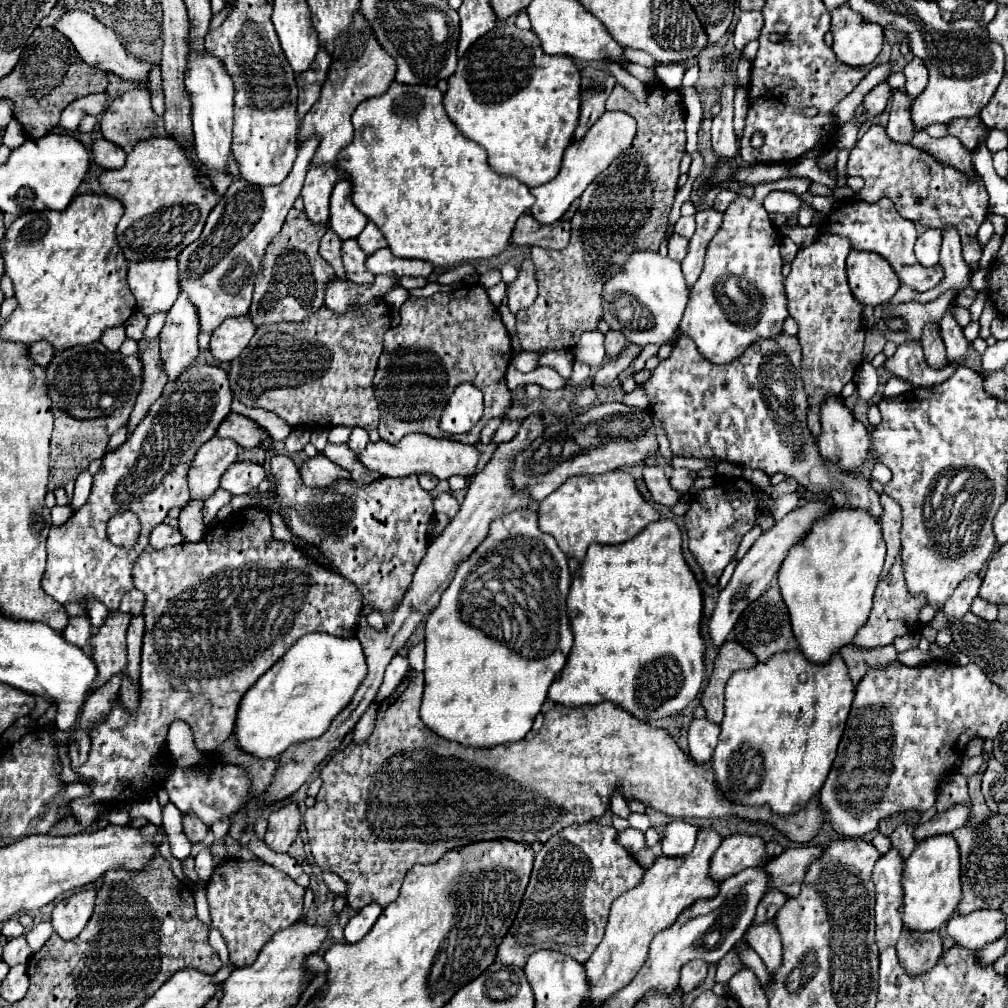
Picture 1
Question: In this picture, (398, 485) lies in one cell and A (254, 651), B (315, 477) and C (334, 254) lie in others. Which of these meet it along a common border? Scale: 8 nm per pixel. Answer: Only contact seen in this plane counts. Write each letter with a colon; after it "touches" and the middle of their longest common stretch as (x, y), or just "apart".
A: touches (349, 581)
B: touches (319, 486)
C: apart

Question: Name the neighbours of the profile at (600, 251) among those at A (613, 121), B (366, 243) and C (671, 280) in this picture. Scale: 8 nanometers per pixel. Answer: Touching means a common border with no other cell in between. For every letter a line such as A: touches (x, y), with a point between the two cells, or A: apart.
A: touches (618, 155)
B: apart
C: touches (619, 271)

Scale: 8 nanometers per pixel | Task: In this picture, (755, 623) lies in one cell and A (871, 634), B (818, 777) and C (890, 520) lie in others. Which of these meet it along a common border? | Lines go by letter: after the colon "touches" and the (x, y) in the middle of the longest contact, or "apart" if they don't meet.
A: apart
B: touches (776, 653)
C: apart

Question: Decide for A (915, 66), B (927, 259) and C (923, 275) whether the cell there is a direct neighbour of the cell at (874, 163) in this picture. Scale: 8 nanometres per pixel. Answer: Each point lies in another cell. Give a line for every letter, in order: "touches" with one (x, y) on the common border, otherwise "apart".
A: apart
B: touches (936, 228)
C: touches (893, 205)

